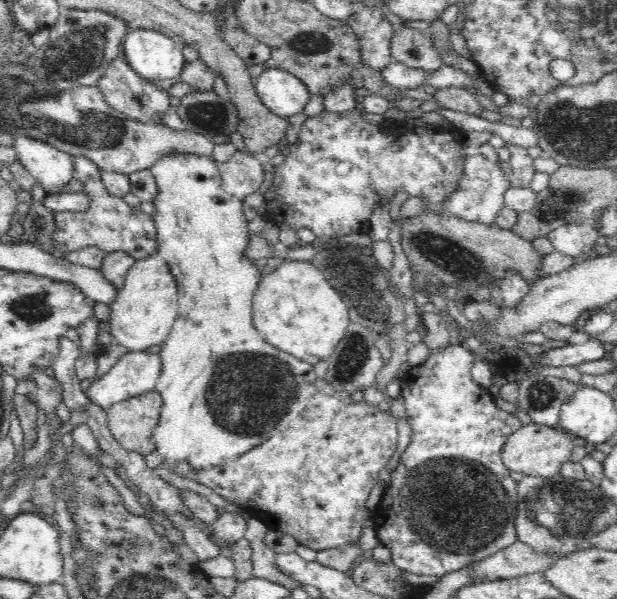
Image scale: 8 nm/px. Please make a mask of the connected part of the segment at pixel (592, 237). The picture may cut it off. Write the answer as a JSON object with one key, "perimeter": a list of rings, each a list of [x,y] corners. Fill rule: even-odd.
{"perimeter":[[[569,224],[550,231],[548,239],[556,252],[583,260],[598,243],[599,232],[589,224]]]}

